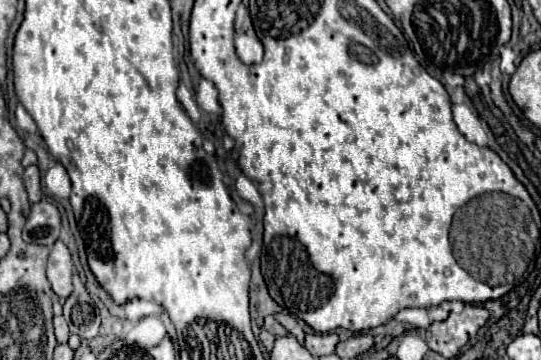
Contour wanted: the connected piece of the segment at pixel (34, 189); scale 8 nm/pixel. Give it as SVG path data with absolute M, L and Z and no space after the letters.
M30 165L24 169L24 185L28 191L28 197L32 203L42 199L42 189L40 189L40 171L36 165Z

